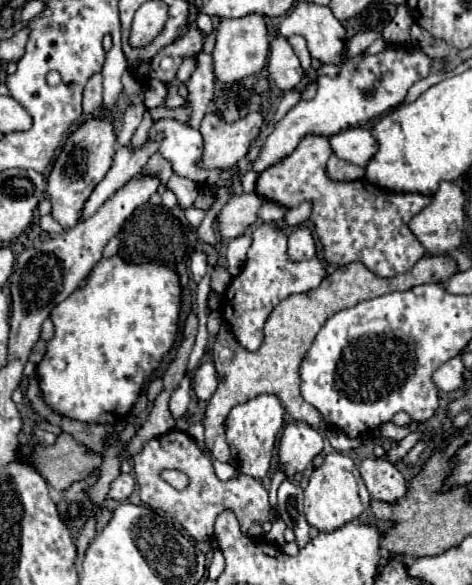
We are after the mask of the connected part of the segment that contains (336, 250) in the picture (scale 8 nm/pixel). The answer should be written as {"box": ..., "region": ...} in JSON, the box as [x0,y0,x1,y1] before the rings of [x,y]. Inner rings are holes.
{"box":[256,137,432,279],"region":[[[304,137],[294,153],[258,175],[256,193],[262,199],[278,203],[286,209],[294,209],[302,201],[310,201],[310,221],[314,223],[314,233],[320,239],[324,261],[328,265],[340,267],[352,261],[360,261],[372,273],[384,279],[410,271],[416,261],[426,255],[426,249],[414,237],[408,223],[426,205],[430,205],[432,197],[420,193],[392,193],[378,189],[366,179],[332,181],[326,173],[326,161],[330,155],[332,149],[328,137]]]}

